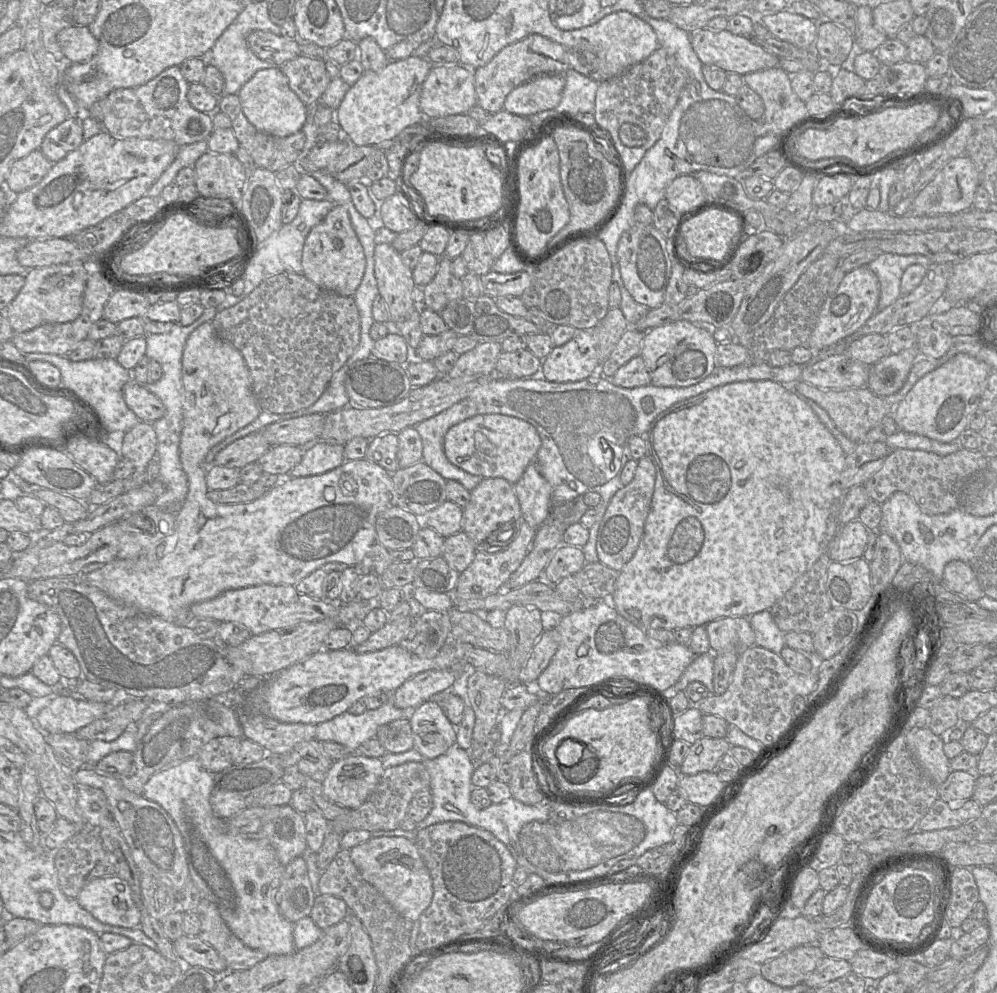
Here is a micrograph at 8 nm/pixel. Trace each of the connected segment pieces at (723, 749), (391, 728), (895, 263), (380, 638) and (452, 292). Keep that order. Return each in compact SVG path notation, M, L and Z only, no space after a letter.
M702 737L690 745L683 763L676 769L680 775L712 771L720 758L729 751L730 746L726 738Z
M408 716L381 725L376 734L387 753L403 753L414 748L414 739Z
M884 252L868 264L877 276L880 285L880 295L876 311L882 311L901 296L901 278L912 264L920 264L926 269L932 263L926 256L920 254L899 255Z
M411 617L404 621L388 621L382 628L371 633L366 641L352 648L359 653L366 653L396 645L410 629L413 621Z
M439 257L439 264L434 278L418 290L419 306L440 313L451 301L463 297L461 279L451 272L452 259Z

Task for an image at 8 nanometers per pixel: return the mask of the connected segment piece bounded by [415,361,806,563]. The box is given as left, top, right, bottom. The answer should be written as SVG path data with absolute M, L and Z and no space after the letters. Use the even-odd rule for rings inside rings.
M754 361L737 367L716 367L704 380L689 387L646 385L624 388L613 384L601 374L567 383L550 382L541 376L510 379L492 375L490 380L483 381L466 398L418 423L415 428L422 439L422 461L446 480L458 481L471 491L483 478L465 472L447 459L443 443L449 428L483 414L503 414L533 425L541 438L541 446L534 462L551 486L551 509L586 492L597 492L601 496L601 502L594 507L596 518L589 528L589 539L582 548L585 562L596 563L599 561L596 541L601 521L610 500L624 486L621 472L632 459L629 448L631 437L644 437L651 423L674 404L725 384L770 380L793 391L794 384L801 381L805 366L792 363L783 367L771 367L763 361Z

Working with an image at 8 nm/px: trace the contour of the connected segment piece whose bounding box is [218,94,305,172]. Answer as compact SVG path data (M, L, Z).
M238 94L220 96L218 110L229 117L232 123L231 128L239 142L239 146L248 151L256 167L277 172L288 165L297 164L300 160L300 153L305 144L305 134L302 130L286 137L276 137L258 131L243 113Z

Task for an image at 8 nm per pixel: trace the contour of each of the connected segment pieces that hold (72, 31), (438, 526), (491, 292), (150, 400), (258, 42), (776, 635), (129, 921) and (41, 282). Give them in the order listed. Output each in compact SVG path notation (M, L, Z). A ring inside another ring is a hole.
M74 24L61 30L57 42L65 57L74 63L89 61L98 52L98 41L88 26Z
M445 501L437 508L420 517L427 526L444 538L462 531L463 508L452 501Z
M525 269L511 274L502 274L490 270L480 276L482 294L497 298L513 295L520 297L527 289L532 287L531 269Z
M134 380L124 385L123 397L128 408L140 421L154 423L165 413L165 407L160 399Z
M252 31L247 36L247 45L258 58L272 61L276 66L301 55L298 38L285 38L268 31Z
M769 610L749 617L755 633L755 645L780 654L785 644L785 633L774 622Z
M117 875L92 879L82 888L76 899L102 923L126 928L140 926L141 909L133 899L129 884Z
M66 263L28 270L24 286L5 310L14 333L51 323L74 321L81 313L82 298L90 274L88 263Z

